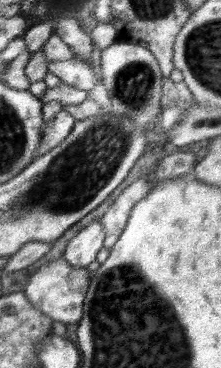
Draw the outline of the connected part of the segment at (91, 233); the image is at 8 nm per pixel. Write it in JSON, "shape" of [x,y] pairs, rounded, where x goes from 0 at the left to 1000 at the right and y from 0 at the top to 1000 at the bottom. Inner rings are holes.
{"shape":[[[430,598],[353,630],[299,668],[281,696],[317,720],[394,728],[443,698],[443,682],[462,677],[475,622],[462,603]]]}

